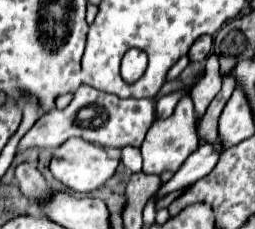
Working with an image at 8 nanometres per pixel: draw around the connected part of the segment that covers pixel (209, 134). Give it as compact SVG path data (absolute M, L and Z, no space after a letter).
M226 78L222 80L222 90L214 96L214 100L210 102L208 110L204 112L204 116L198 118L198 138L206 144L216 144L218 142L218 118L226 106L226 102L230 100L234 92L234 82L226 82Z

